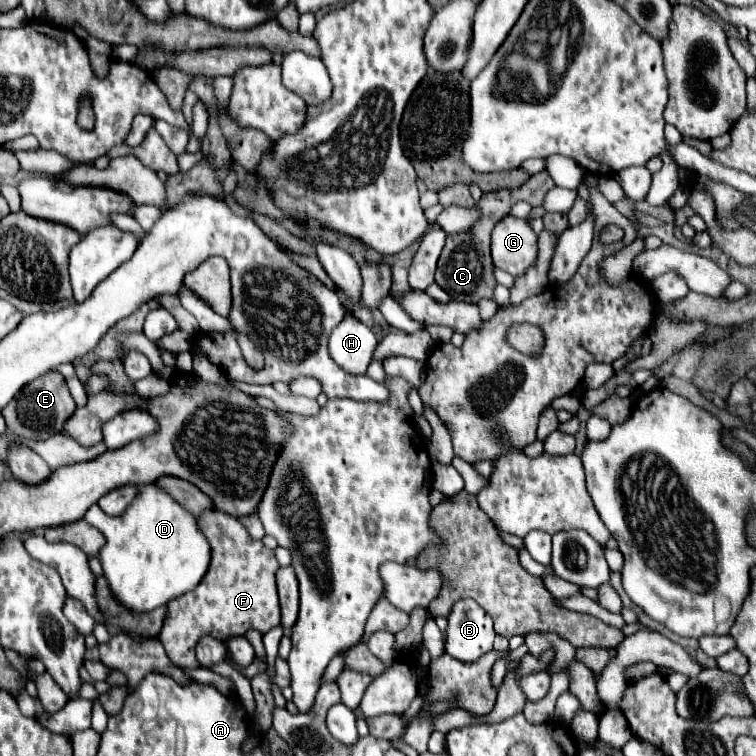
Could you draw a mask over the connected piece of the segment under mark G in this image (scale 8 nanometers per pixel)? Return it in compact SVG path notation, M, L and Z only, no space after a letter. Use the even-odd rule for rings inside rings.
M504 217L492 231L492 261L512 277L528 269L538 253L538 237L526 219Z

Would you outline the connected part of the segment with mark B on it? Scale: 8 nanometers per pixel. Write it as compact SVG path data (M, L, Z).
M460 599L448 615L446 653L472 663L492 649L494 635L490 615L472 599Z

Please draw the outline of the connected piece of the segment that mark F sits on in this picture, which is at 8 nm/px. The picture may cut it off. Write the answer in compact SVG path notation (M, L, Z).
M218 509L206 511L200 519L200 529L210 541L212 561L200 585L168 603L168 615L158 635L170 661L178 667L198 669L194 647L202 635L228 639L244 635L248 629L262 633L280 625L280 605L276 591L276 571L280 569L274 551L262 541L250 537L246 527Z

